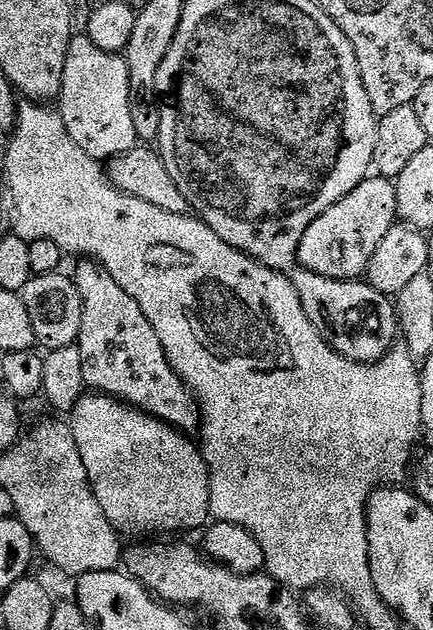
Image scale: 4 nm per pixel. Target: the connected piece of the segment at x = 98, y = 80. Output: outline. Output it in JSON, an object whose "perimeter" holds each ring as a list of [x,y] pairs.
{"perimeter":[[[76,36],[68,48],[68,60],[64,63],[64,84],[62,96],[57,99],[57,109],[64,120],[64,128],[68,128],[68,136],[88,152],[88,156],[99,160],[109,160],[128,152],[139,145],[136,124],[132,124],[132,108],[130,107],[130,77],[128,64],[122,54],[104,52],[96,48],[92,40],[85,36]]]}

